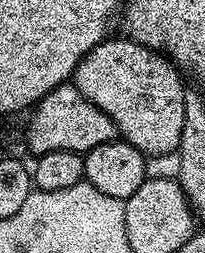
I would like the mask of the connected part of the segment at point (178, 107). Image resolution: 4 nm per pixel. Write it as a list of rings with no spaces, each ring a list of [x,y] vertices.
[[[129,37],[114,38],[104,39],[81,59],[80,65],[74,70],[72,82],[82,95],[88,97],[102,112],[108,113],[115,123],[115,130],[125,142],[140,149],[147,157],[162,157],[168,154],[171,156],[178,148],[183,128],[186,96],[186,85],[182,83],[183,76],[179,68],[161,52],[150,47],[142,47]]]

